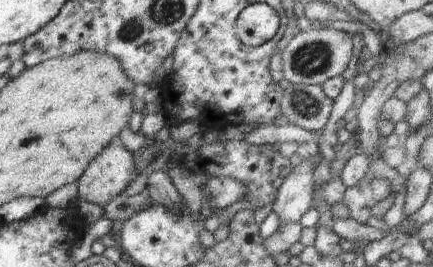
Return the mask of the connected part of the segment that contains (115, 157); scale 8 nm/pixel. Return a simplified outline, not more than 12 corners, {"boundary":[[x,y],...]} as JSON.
{"boundary":[[109,144],[78,180],[78,197],[104,206],[138,174]]}

